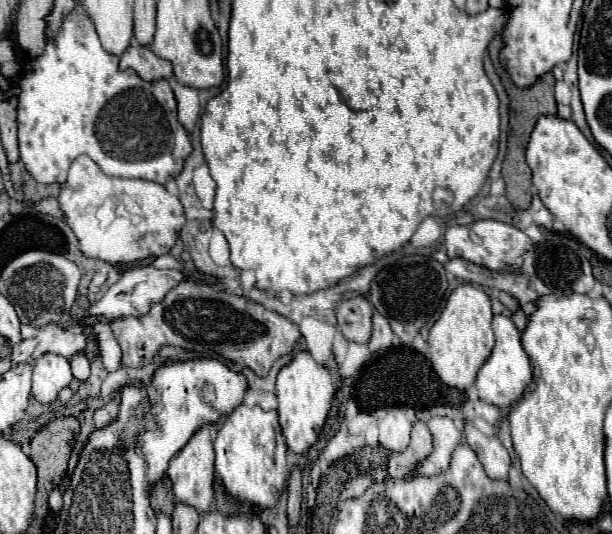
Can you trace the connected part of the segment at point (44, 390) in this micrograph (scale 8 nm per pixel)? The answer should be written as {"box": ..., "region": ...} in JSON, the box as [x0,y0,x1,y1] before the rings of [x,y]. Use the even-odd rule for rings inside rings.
{"box":[32,354,72,404],"region":[[[42,354],[34,364],[32,396],[40,404],[50,404],[58,398],[58,392],[72,380],[70,362],[56,354]]]}

